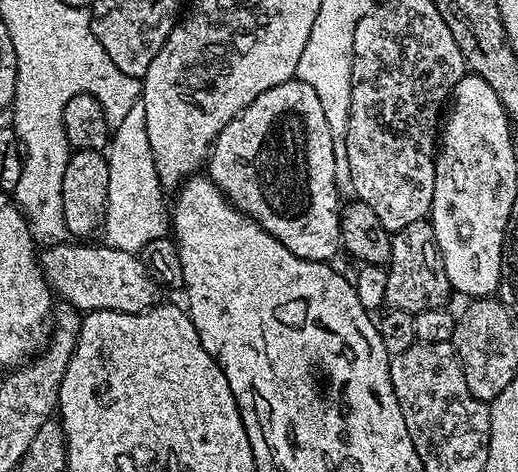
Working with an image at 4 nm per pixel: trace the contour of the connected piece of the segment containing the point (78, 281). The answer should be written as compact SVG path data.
M91 243L49 245L42 250L43 275L66 304L74 305L80 311L104 309L118 313L143 313L160 304L161 286L136 254L117 251L102 243L87 244Z

